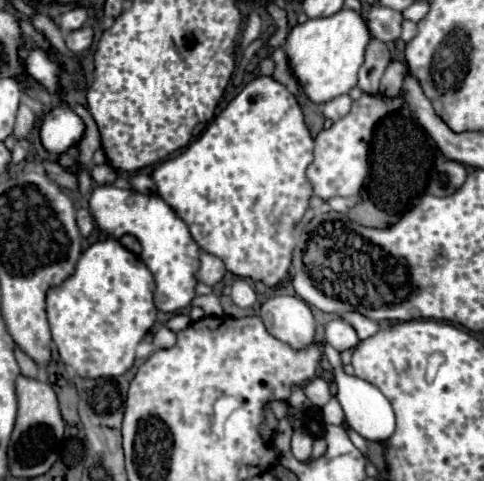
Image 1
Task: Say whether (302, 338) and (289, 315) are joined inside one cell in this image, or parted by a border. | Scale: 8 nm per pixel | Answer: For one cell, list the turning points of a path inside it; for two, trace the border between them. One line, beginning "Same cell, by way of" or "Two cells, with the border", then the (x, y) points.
Same cell, by way of (298, 327)

